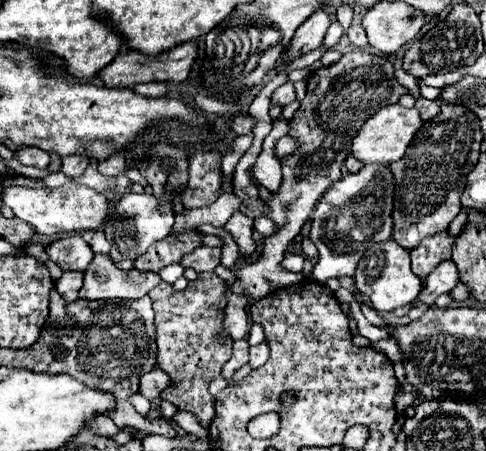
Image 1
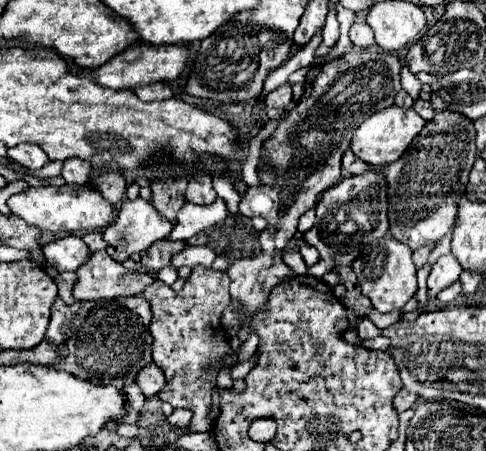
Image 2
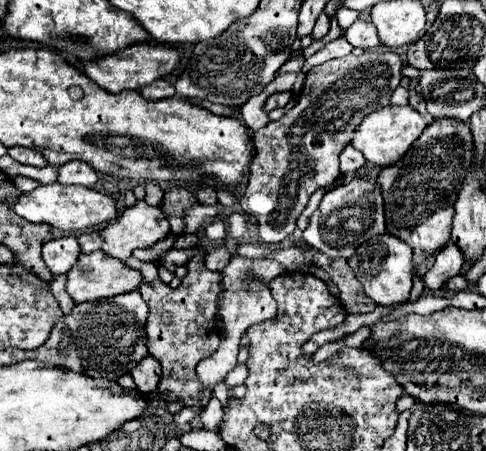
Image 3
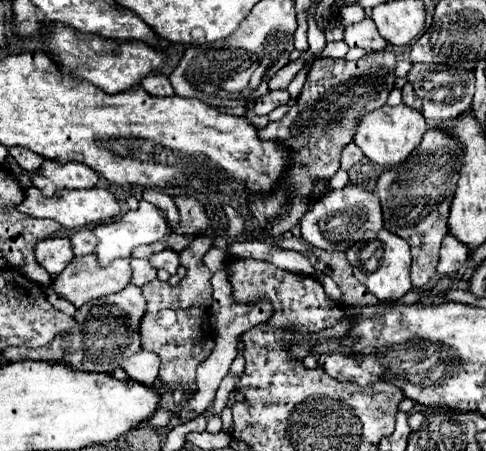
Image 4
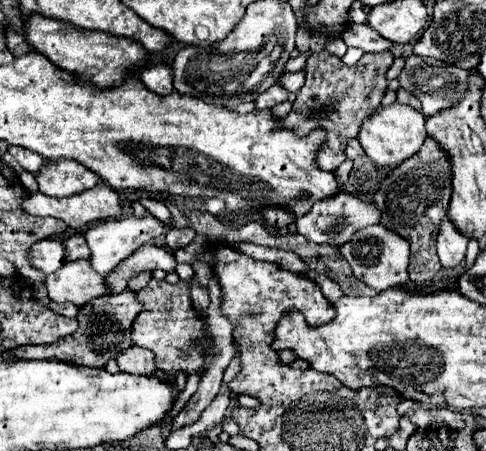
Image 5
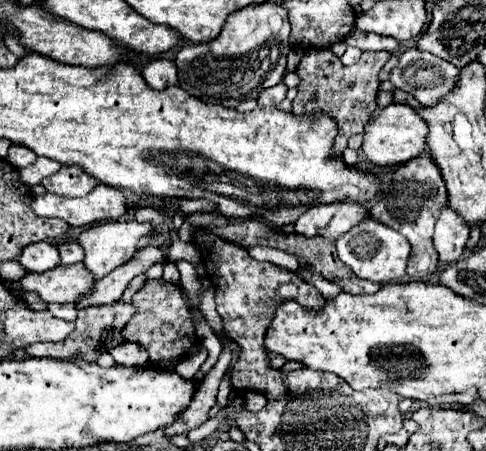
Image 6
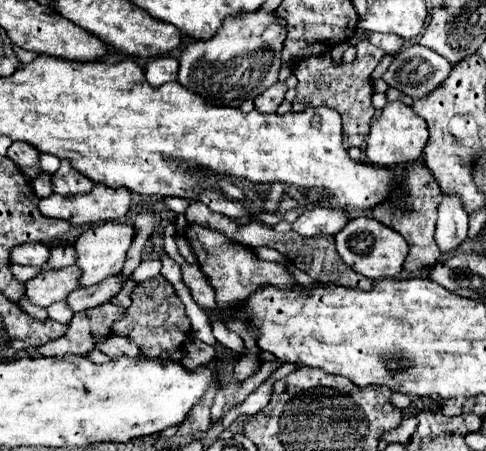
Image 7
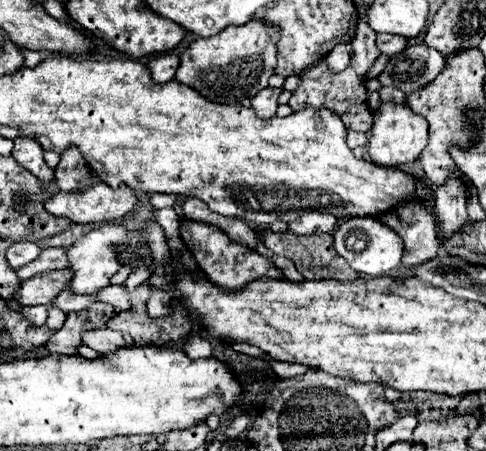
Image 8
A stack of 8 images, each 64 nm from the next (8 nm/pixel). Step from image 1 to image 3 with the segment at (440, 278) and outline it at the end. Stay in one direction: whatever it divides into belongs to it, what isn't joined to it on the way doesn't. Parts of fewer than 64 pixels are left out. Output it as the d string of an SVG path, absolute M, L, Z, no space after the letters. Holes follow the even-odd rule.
M448 242L448 246L436 256L436 262L432 270L424 276L424 284L428 290L438 290L442 288L450 278L458 276L464 266L464 258L460 256L460 250Z

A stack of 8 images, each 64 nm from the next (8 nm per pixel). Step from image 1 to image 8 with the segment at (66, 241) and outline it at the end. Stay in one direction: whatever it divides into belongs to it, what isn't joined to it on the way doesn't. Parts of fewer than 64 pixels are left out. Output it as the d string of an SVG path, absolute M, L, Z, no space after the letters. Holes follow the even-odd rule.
M16 242L16 244L12 244L12 248L8 248L6 258L12 268L18 268L18 266L24 266L24 264L36 260L40 256L40 252L42 252L40 246L34 242Z

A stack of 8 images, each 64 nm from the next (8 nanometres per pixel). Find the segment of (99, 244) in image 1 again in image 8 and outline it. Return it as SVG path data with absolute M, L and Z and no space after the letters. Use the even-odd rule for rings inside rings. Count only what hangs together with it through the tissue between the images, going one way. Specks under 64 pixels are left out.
M46 248L40 254L40 260L34 260L32 264L26 264L16 270L20 280L28 280L34 274L42 274L48 270L58 270L58 268L68 268L68 258L64 248Z

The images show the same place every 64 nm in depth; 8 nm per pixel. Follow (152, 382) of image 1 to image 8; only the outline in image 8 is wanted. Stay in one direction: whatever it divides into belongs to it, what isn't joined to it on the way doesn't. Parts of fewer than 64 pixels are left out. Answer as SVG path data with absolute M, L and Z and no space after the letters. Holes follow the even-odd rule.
M100 328L100 330L88 330L84 332L82 336L84 344L94 348L96 352L100 354L110 354L110 352L116 352L118 348L128 348L128 346L134 346L134 342L130 340L128 334L122 334L122 332L114 332L110 328Z

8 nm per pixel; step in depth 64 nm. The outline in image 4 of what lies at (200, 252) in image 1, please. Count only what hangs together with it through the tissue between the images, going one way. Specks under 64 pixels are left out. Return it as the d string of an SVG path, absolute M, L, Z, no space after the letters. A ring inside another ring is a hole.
M164 250L160 254L154 254L150 260L154 268L164 268L170 274L176 274L176 268L180 266L180 254L174 250Z

